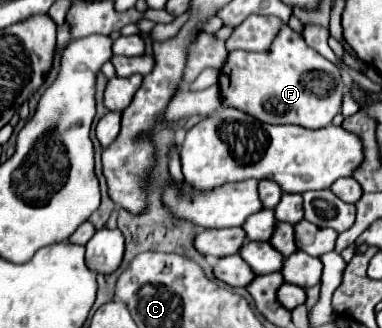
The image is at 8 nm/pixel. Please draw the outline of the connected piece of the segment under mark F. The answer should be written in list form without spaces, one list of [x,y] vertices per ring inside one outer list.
[[[288,25],[280,27],[274,43],[264,53],[232,51],[220,71],[220,95],[224,105],[242,109],[262,123],[300,125],[306,129],[320,129],[332,123],[340,113],[344,83],[340,69],[324,59],[318,51],[306,45],[302,35]]]

